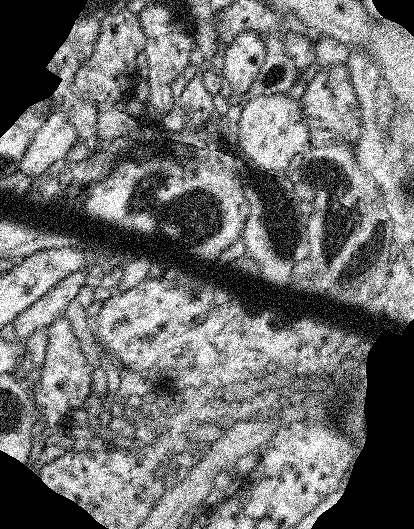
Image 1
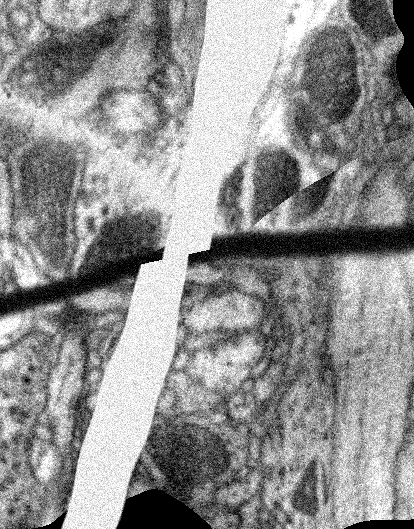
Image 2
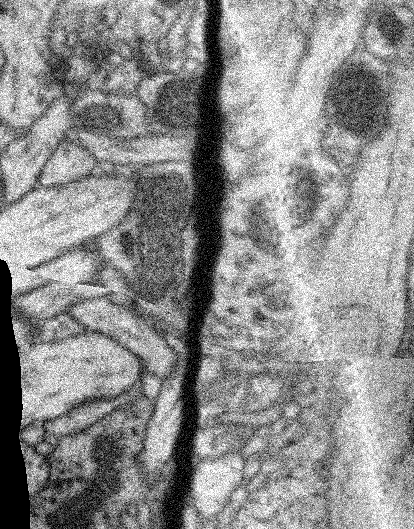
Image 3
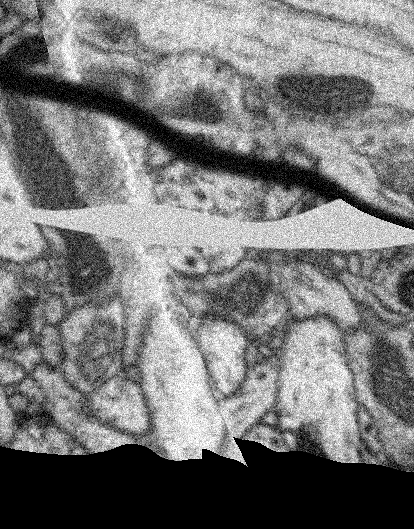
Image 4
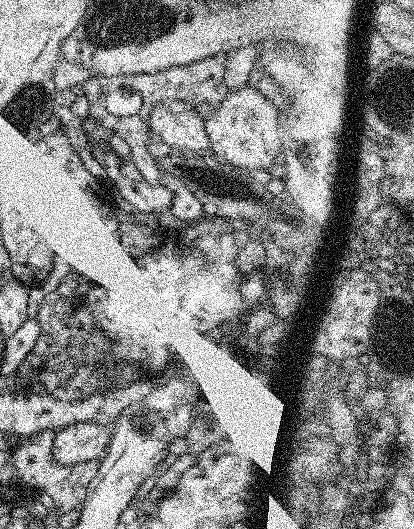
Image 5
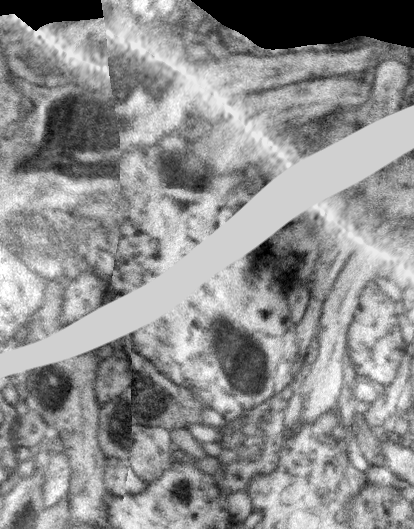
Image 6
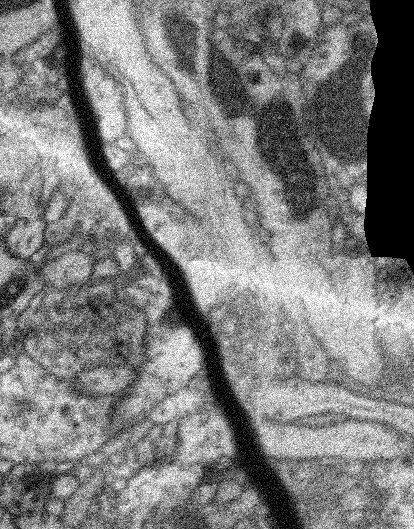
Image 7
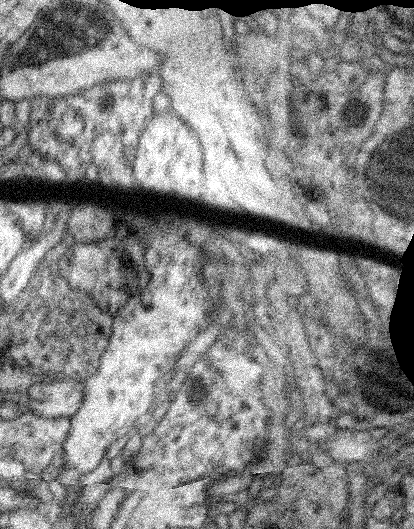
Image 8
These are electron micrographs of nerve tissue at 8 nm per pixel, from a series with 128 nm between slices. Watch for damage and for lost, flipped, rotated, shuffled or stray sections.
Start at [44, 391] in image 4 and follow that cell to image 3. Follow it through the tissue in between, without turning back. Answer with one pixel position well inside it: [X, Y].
[21, 163]

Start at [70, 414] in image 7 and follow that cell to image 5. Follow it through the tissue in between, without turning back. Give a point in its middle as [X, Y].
[5, 478]

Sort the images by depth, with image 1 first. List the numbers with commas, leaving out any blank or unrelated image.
1, 5, 8, 7, 6, 2, 3, 4

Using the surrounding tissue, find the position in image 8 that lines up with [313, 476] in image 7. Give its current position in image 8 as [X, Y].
[360, 478]

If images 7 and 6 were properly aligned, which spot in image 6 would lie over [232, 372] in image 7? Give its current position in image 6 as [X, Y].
[309, 271]

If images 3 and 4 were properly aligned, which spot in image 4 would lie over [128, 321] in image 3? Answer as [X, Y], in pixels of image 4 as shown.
[275, 357]

